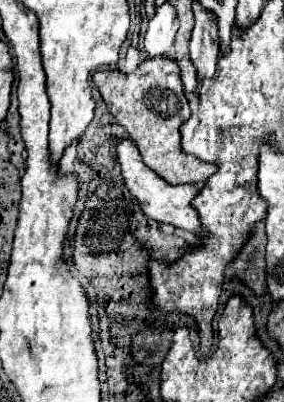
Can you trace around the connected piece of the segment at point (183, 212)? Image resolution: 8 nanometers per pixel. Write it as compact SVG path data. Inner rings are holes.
M124 138L118 142L118 162L122 166L122 176L124 176L124 184L128 186L130 194L140 202L140 208L142 212L156 220L156 222L166 222L166 224L172 224L176 228L182 228L182 230L188 230L196 236L206 236L202 224L200 224L200 218L198 218L198 212L192 208L192 198L200 192L200 188L196 184L168 184L164 178L160 178L152 168L148 168L144 164L144 160L140 158L140 152L138 148L134 146L134 142L130 138Z

